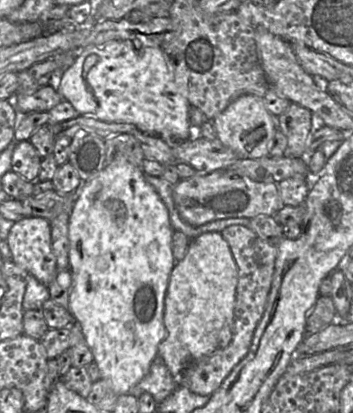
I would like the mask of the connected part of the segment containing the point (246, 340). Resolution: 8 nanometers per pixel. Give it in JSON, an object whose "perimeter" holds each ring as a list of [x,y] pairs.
{"perimeter":[[[232,225],[225,228],[221,235],[229,244],[238,268],[233,336],[225,348],[191,362],[184,368],[179,377],[175,377],[178,379],[178,383],[191,392],[205,396],[211,396],[221,386],[233,368],[249,352],[254,331],[266,307],[278,256],[278,247],[263,241],[248,227]]]}

